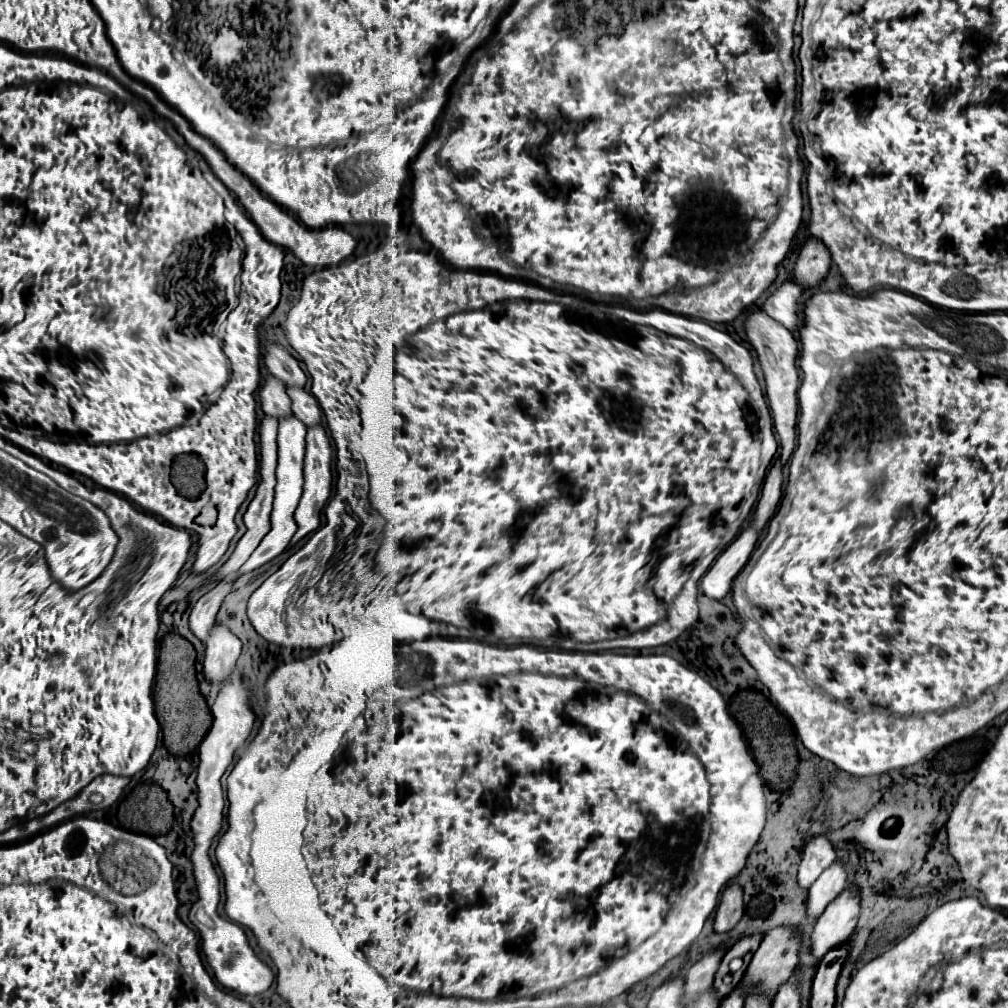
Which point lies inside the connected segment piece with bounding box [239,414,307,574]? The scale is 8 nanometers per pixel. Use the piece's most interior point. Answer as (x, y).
(291, 439)

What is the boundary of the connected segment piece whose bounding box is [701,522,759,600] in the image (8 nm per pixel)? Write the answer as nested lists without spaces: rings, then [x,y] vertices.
[[[753,522],[749,528],[745,528],[727,548],[725,552],[715,560],[711,570],[703,576],[701,586],[703,592],[709,598],[723,598],[731,590],[733,578],[739,574],[739,570],[747,564],[751,552],[755,550],[755,544],[759,540],[759,532],[753,528]]]

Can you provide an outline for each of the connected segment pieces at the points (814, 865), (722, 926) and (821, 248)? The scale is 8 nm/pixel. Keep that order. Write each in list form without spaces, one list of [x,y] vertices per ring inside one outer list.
[[[825,834],[813,836],[805,844],[803,860],[799,864],[799,876],[797,876],[799,886],[809,888],[833,860],[835,860],[835,846],[831,838]]]
[[[729,884],[715,912],[715,932],[729,932],[743,916],[743,886]]]
[[[809,236],[795,264],[795,272],[793,272],[795,282],[803,284],[805,288],[819,284],[829,272],[829,264],[831,264],[829,248],[815,236]]]

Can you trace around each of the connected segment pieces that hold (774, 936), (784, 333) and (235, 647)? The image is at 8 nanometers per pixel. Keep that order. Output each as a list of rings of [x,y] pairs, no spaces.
[[[793,926],[773,928],[755,952],[745,972],[745,994],[753,990],[755,982],[763,982],[767,994],[773,998],[777,988],[791,976],[799,962],[801,932]]]
[[[755,310],[747,316],[745,320],[745,334],[747,340],[751,342],[751,346],[757,352],[759,364],[763,368],[765,374],[765,384],[767,384],[767,398],[769,398],[769,408],[773,414],[773,424],[775,430],[779,434],[779,442],[781,442],[781,460],[783,464],[789,460],[793,448],[795,448],[795,424],[797,424],[797,388],[799,388],[799,372],[795,366],[795,358],[797,358],[797,340],[793,338],[793,334],[779,324],[777,320],[773,320],[769,314],[765,314],[763,310]]]
[[[217,622],[213,624],[205,644],[207,644],[203,662],[205,678],[213,682],[227,678],[235,668],[235,660],[239,658],[241,640],[235,638],[235,634],[231,634],[229,628]]]

